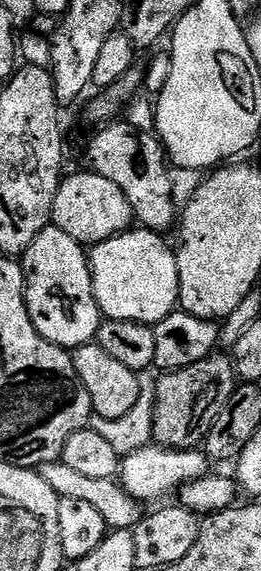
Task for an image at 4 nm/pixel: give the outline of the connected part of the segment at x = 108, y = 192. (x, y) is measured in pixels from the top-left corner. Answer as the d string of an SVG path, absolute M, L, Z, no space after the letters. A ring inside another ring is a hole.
M89 169L78 171L75 175L67 174L56 189L56 201L52 201L52 213L50 214L53 226L64 229L68 237L73 237L77 243L89 249L96 243L103 243L117 235L123 235L124 232L131 230L135 226L134 210L124 197L124 192L120 190L120 185L115 185L108 181L108 177L100 177Z

